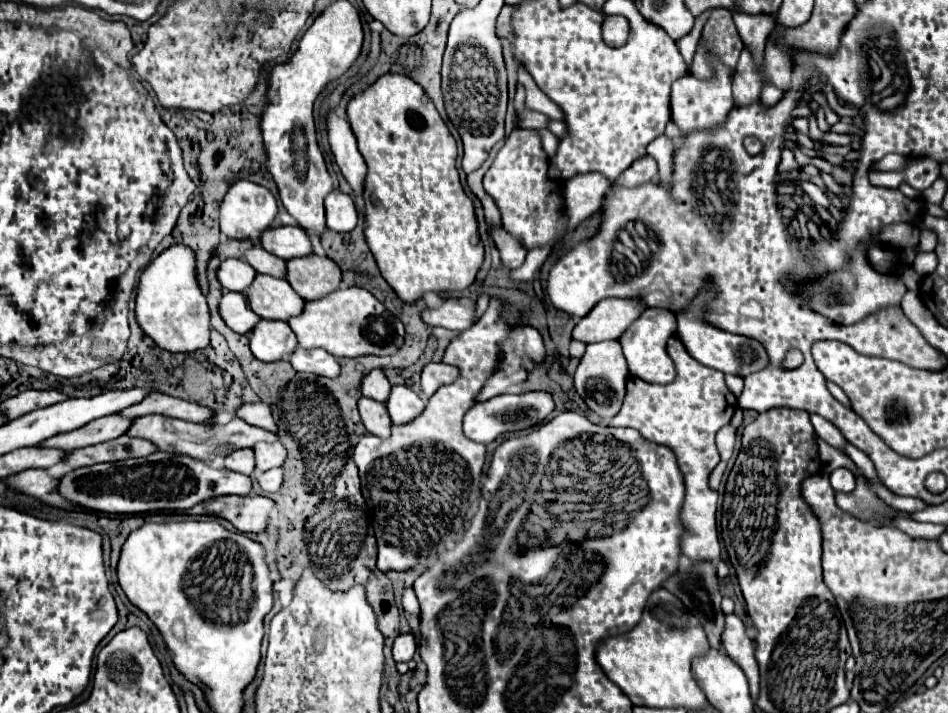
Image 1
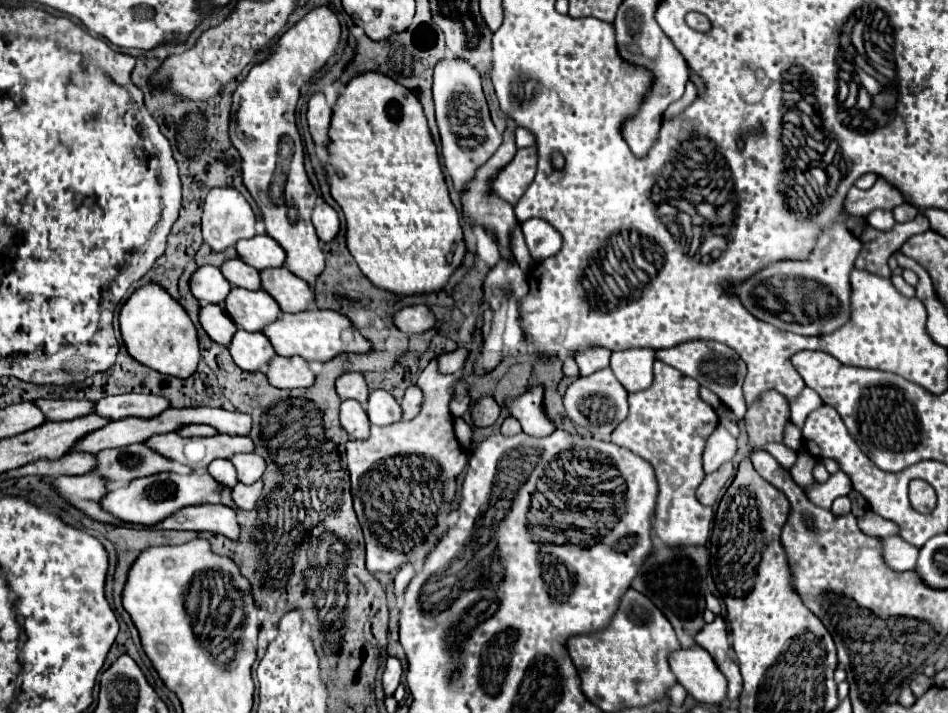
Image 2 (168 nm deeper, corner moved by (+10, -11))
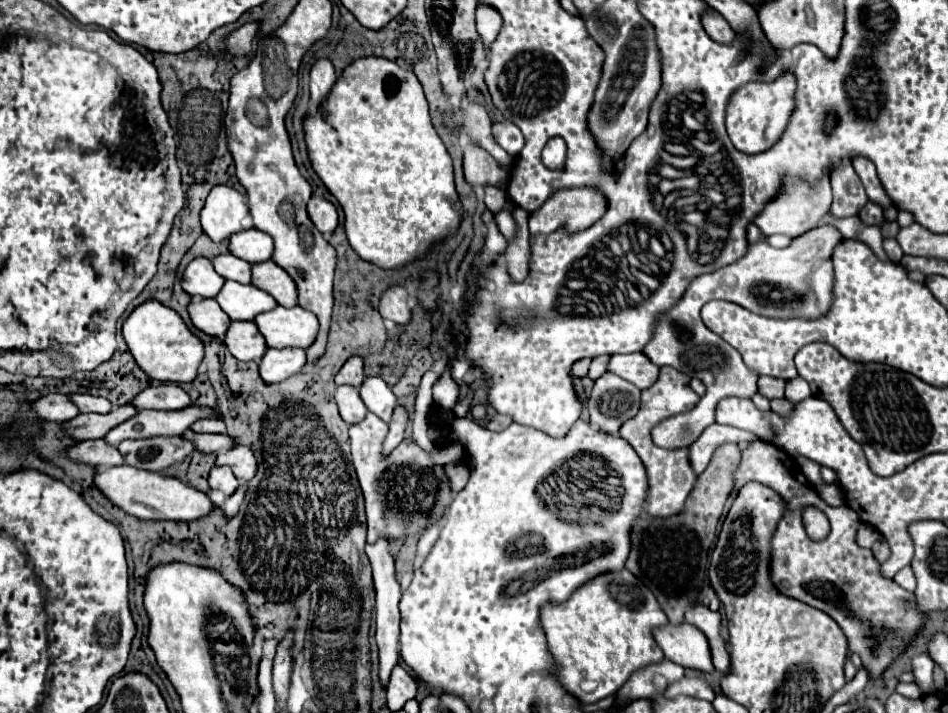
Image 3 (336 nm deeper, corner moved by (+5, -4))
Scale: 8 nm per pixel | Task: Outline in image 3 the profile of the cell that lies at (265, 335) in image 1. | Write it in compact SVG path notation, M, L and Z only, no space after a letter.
M233 321L223 343L239 361L259 361L259 357L263 357L267 351L265 339L253 321Z

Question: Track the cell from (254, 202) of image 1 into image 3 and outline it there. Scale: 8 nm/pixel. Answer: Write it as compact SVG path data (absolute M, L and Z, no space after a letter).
M217 185L211 189L205 207L201 209L201 227L215 241L229 239L241 231L241 221L249 215L245 197L229 185Z

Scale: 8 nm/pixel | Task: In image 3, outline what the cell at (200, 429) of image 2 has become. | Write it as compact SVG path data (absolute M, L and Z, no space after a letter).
M199 419L191 429L197 433L225 433L225 423L221 419Z

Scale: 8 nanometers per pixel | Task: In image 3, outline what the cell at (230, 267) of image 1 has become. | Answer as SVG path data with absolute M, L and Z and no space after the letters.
M205 257L193 259L181 277L181 287L191 297L215 297L223 283L225 279L215 273L211 261Z

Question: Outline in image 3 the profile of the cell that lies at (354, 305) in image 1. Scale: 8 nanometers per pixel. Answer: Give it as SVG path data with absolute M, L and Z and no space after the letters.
M281 307L267 313L259 313L255 317L255 325L259 333L265 337L267 347L283 349L283 347L303 347L307 349L317 335L319 323L311 311L299 307Z

